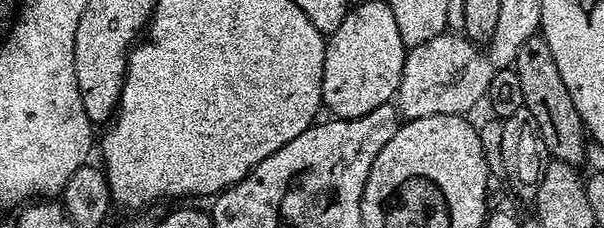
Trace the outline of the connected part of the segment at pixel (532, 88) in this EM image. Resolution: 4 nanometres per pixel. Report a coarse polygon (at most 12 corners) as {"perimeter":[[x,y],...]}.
{"perimeter":[[541,34],[512,67],[547,153],[581,165],[588,143]]}

